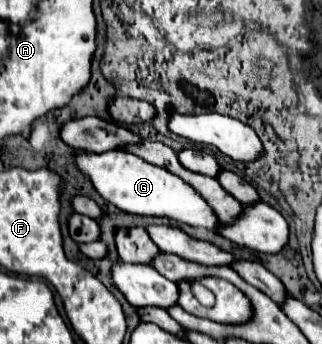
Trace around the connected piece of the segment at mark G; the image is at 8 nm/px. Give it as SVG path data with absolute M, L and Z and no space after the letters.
M77 151L77 167L93 181L99 195L113 203L117 209L147 217L167 217L191 227L203 227L217 231L223 223L211 211L209 203L181 177L143 161L141 157L127 151L107 151L107 153L87 153Z

